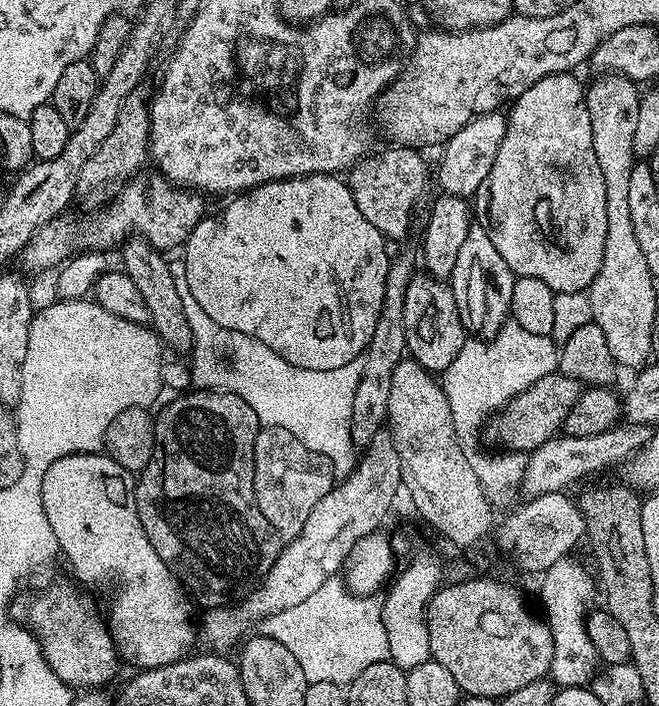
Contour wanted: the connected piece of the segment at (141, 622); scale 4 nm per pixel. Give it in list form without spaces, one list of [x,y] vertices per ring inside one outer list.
[[[103,451],[75,452],[69,456],[58,458],[58,462],[54,462],[46,470],[46,474],[42,478],[42,510],[46,510],[46,522],[50,522],[50,530],[54,530],[54,538],[56,539],[59,555],[68,559],[68,564],[72,567],[73,574],[77,576],[75,579],[77,581],[85,580],[86,583],[93,584],[98,591],[105,592],[108,595],[106,623],[108,631],[112,633],[112,643],[119,659],[121,661],[129,660],[130,663],[137,664],[137,669],[143,670],[166,666],[168,663],[174,663],[176,660],[181,660],[188,656],[193,651],[192,643],[197,643],[198,628],[194,620],[192,624],[192,608],[188,605],[188,600],[190,601],[189,593],[166,566],[166,562],[162,562],[162,558],[158,558],[154,546],[150,546],[150,538],[146,538],[146,530],[142,530],[142,522],[138,518],[138,510],[136,509],[136,481],[137,477],[133,473],[126,471],[122,466],[118,466],[118,462],[111,460]]]

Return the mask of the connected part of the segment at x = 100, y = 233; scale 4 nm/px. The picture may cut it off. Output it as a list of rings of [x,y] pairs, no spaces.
[[[159,174],[153,176],[149,188],[140,178],[129,180],[109,199],[113,200],[97,216],[76,217],[65,214],[57,220],[51,220],[49,224],[43,224],[24,247],[23,271],[48,272],[52,268],[52,272],[77,253],[85,250],[109,250],[108,248],[112,247],[115,249],[133,234],[141,236],[143,240],[148,240],[161,250],[179,249],[194,230],[194,226],[198,226],[198,222],[204,219],[205,197],[195,190],[185,190],[167,181]]]

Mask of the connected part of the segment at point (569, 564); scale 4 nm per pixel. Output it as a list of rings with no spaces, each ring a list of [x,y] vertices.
[[[572,558],[554,562],[554,566],[550,566],[542,574],[542,616],[548,621],[550,634],[554,638],[554,658],[550,676],[560,688],[583,688],[591,685],[592,680],[598,675],[596,664],[601,663],[600,655],[594,650],[594,642],[590,642],[590,634],[586,634],[588,614],[593,607],[592,588],[594,592],[594,580],[590,572],[589,576],[587,570],[582,565],[575,564]]]

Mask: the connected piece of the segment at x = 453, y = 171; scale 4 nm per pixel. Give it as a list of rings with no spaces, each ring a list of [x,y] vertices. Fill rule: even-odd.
[[[497,110],[490,114],[482,114],[458,134],[454,134],[445,140],[442,145],[444,153],[440,156],[440,169],[435,169],[434,180],[440,183],[439,191],[446,196],[462,196],[472,198],[476,191],[483,189],[488,182],[488,175],[494,166],[494,158],[498,154],[498,146],[502,146],[502,138],[506,138],[506,126],[508,117],[503,111]]]

